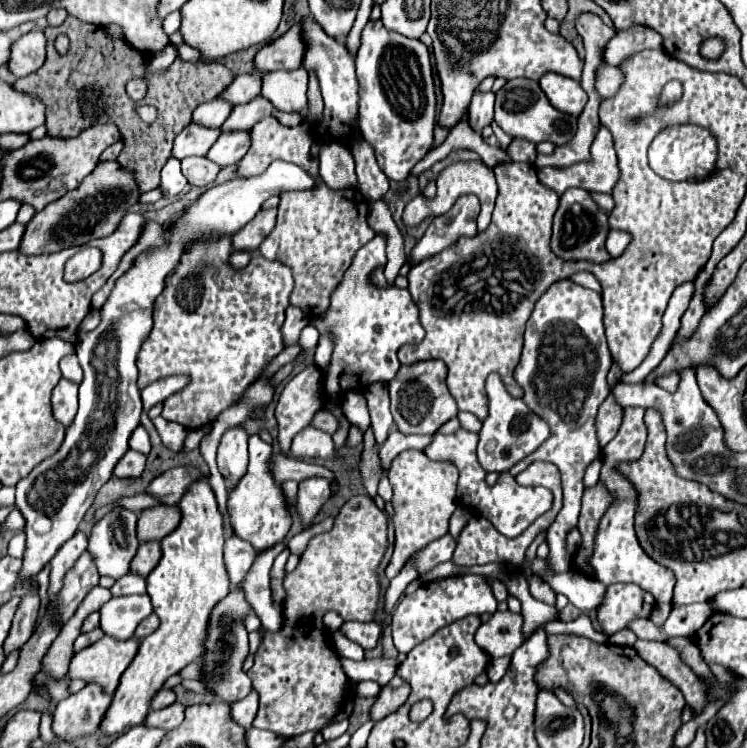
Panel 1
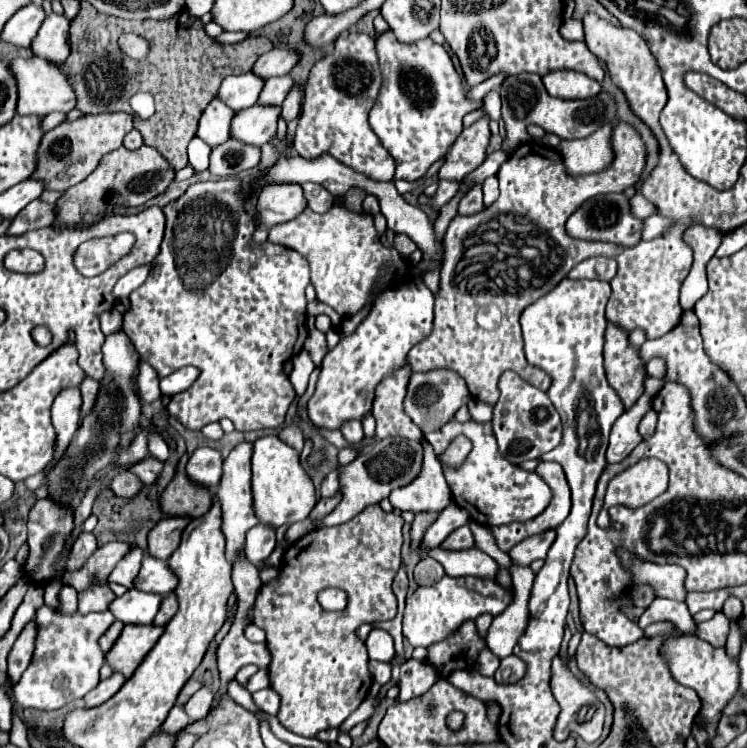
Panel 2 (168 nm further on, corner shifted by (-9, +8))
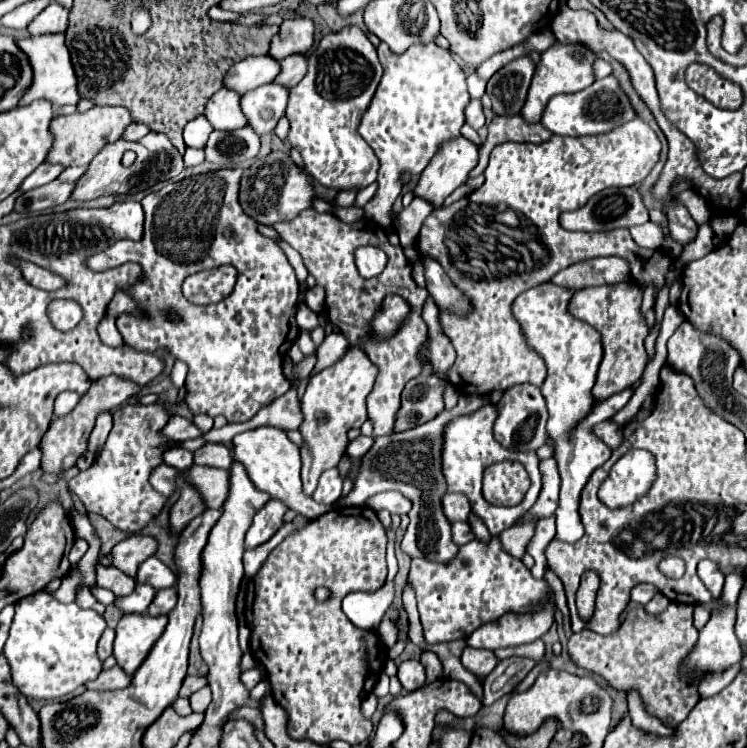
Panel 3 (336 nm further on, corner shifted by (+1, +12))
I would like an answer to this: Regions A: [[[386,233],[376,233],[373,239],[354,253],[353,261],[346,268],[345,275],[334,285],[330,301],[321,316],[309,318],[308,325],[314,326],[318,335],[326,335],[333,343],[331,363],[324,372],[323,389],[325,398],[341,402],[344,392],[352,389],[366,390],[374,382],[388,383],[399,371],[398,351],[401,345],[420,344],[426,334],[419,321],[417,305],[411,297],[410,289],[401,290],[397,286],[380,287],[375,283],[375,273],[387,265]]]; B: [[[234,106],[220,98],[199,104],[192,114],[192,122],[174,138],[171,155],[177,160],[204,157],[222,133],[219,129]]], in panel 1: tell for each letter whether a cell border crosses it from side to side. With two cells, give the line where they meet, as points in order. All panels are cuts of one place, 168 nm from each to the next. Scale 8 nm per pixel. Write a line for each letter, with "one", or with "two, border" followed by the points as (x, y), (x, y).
A: one
B: two, border (192, 122), (205, 126), (217, 129)

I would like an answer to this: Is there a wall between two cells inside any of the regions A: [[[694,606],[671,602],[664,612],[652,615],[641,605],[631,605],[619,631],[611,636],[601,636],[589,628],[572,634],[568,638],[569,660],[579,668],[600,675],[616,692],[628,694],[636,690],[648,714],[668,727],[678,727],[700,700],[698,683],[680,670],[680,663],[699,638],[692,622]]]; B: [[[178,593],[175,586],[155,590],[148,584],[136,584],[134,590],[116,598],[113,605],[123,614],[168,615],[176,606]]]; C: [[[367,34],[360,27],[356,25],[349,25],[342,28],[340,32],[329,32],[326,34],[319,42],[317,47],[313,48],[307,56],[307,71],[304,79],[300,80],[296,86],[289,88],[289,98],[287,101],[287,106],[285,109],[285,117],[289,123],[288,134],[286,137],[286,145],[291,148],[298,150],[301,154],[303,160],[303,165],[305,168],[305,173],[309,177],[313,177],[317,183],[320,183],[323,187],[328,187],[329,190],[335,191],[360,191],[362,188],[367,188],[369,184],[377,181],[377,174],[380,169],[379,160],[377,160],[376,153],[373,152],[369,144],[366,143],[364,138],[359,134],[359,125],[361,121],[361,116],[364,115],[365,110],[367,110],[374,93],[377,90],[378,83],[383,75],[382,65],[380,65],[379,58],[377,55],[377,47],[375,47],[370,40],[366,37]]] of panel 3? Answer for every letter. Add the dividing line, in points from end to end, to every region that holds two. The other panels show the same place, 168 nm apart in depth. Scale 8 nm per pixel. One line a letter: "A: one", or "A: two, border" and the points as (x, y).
A: one
B: two, border (157, 590), (147, 607), (147, 613)
C: one

